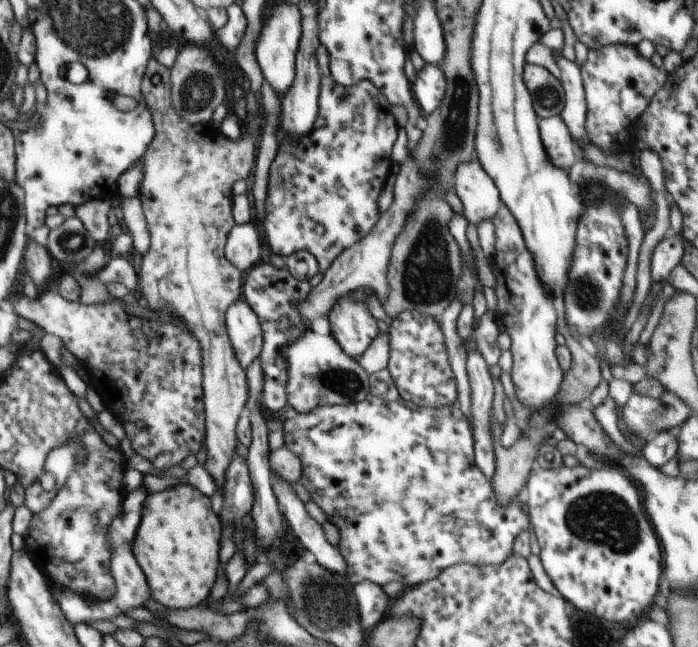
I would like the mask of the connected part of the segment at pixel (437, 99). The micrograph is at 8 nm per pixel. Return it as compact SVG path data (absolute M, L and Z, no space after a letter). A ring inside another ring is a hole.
M425 63L417 70L412 80L415 102L422 116L429 115L442 102L446 87L446 78L437 65Z

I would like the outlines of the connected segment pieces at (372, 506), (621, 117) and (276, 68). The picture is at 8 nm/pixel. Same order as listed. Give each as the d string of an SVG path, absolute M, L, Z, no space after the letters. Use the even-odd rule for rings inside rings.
M368 394L361 402L348 405L325 405L304 413L289 413L282 422L281 431L284 447L299 456L301 463L301 483L308 491L309 498L326 516L327 523L333 526L339 537L339 552L346 564L344 575L354 585L361 581L371 581L379 586L387 582L400 582L404 589L421 585L422 582L435 579L443 570L458 563L475 566L498 565L513 554L515 537L527 528L527 516L521 510L517 500L510 501L505 507L497 502L491 480L475 466L474 439L468 419L459 411L457 403L446 407L418 407L414 403L398 397L385 401L381 397Z
M605 45L589 49L579 66L586 97L586 131L591 144L605 154L613 154L612 144L629 140L629 130L637 120L637 112L646 110L651 97L666 84L669 73L654 67L649 59L631 45Z
M279 1L264 10L262 27L255 41L254 55L262 78L269 83L276 96L285 94L291 86L291 80L294 80L293 56L297 56L297 42L301 42L299 30L302 30L302 24L299 22L302 22L302 18L296 4Z

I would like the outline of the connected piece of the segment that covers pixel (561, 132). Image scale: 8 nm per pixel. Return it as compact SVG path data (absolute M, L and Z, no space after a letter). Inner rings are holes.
M557 116L539 120L539 130L543 130L543 146L551 150L551 158L555 158L555 166L566 171L575 162L575 142L573 142L567 127Z

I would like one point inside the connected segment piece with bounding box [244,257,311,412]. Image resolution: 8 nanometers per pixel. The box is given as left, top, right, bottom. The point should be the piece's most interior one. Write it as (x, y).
(271, 293)

